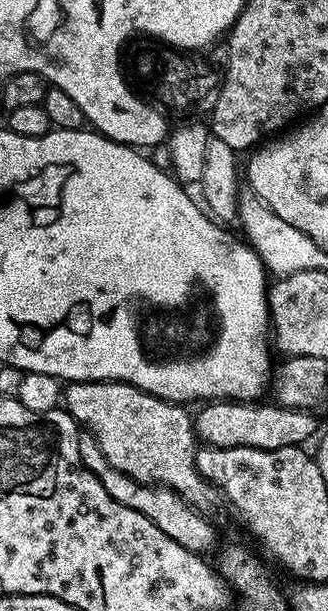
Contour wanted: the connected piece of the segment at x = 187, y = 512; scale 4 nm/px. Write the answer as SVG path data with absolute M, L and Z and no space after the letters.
M83 431L79 434L79 460L90 473L97 475L101 487L105 487L105 491L109 491L109 495L113 495L113 499L121 503L121 507L133 507L133 511L141 511L141 515L145 515L145 519L161 527L161 531L165 531L165 535L169 535L173 543L181 543L181 547L200 555L207 555L214 547L215 529L207 522L210 520L204 514L198 513L171 489L164 489L158 485L142 485L140 481L129 479L121 471L117 471L117 467L113 467L109 459L105 459L92 433Z

